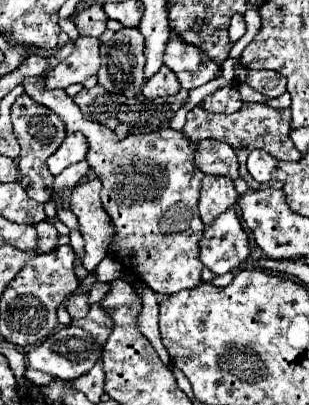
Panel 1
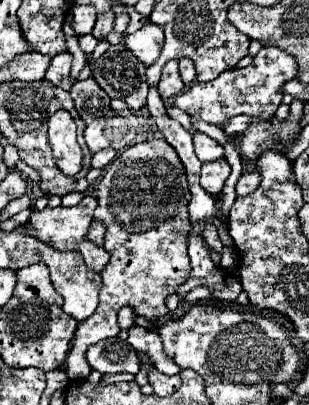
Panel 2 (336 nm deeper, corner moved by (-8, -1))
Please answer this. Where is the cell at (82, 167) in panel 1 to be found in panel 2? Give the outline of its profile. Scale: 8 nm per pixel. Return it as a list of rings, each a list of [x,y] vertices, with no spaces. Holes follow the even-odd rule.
[[[112,148],[96,152],[96,154],[92,156],[92,168],[104,168],[104,166],[108,166],[116,154],[118,154],[118,152],[112,150]]]

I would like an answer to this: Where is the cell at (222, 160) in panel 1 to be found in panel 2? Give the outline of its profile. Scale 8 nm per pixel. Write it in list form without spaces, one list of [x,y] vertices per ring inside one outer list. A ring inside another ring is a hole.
[[[194,134],[194,148],[200,162],[212,162],[224,156],[222,146],[206,134]]]

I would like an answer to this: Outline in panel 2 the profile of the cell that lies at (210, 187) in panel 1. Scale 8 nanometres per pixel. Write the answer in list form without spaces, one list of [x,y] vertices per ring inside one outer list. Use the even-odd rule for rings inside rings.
[[[226,158],[214,160],[214,162],[206,162],[206,164],[202,164],[200,184],[202,184],[202,188],[204,188],[208,194],[216,196],[216,194],[220,194],[224,182],[226,182],[226,178],[228,178],[228,174],[230,174],[230,166],[228,166]]]

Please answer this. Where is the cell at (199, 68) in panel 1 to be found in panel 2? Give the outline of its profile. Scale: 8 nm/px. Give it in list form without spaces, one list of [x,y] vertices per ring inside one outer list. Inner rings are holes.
[[[180,60],[180,76],[182,76],[182,82],[186,86],[196,80],[196,70],[194,70],[192,60]]]

